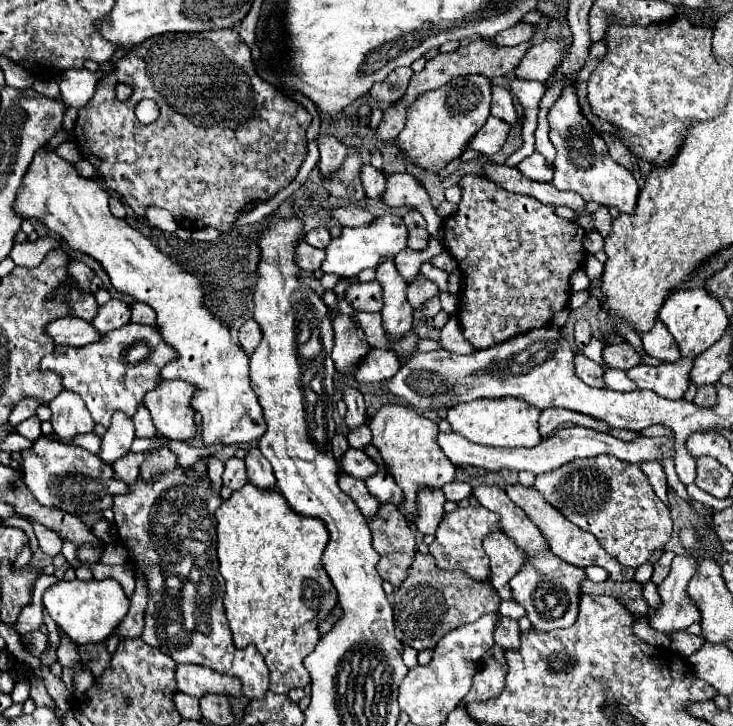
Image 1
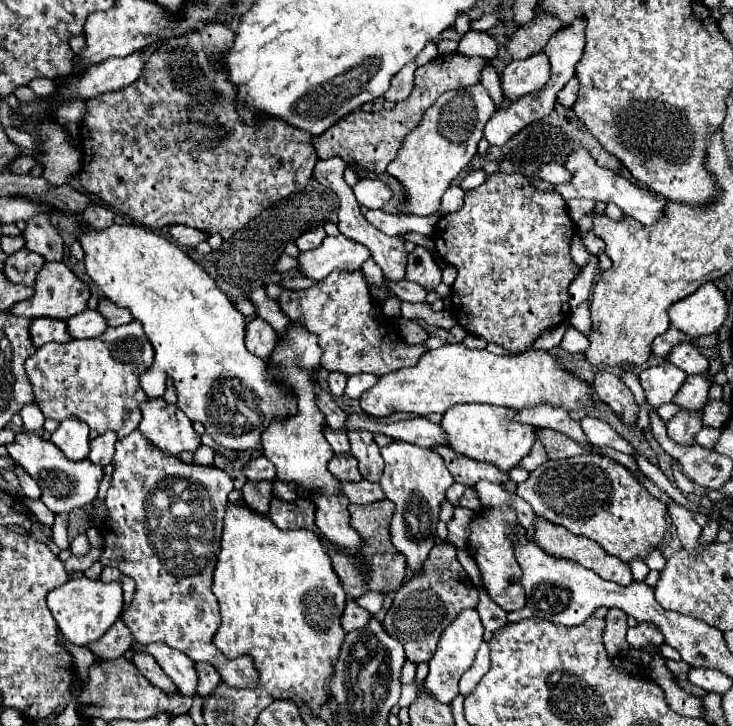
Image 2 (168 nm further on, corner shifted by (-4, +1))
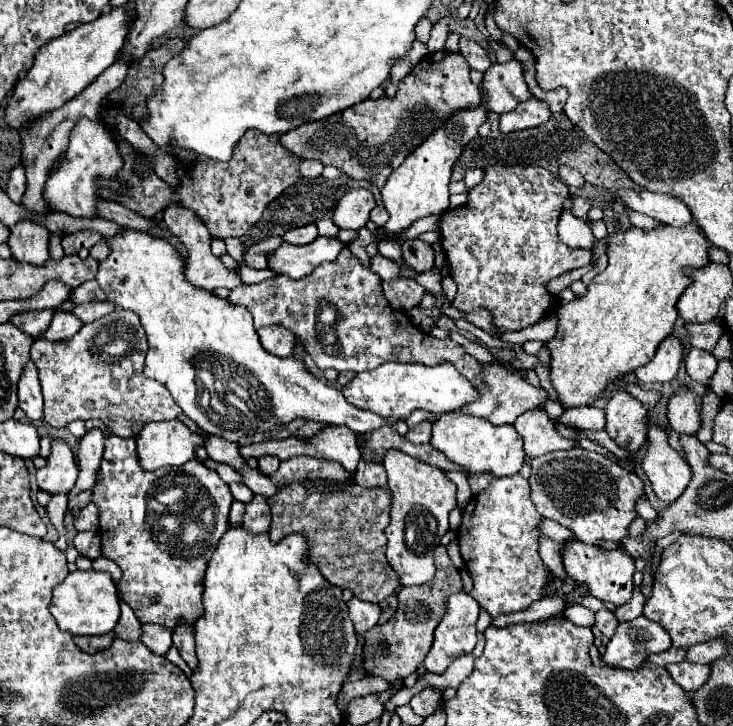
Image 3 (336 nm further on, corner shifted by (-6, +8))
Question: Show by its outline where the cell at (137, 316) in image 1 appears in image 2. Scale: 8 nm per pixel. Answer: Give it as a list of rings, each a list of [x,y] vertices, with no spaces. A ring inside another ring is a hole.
[[[101,296],[99,298],[99,312],[109,320],[109,326],[119,326],[119,324],[127,324],[129,320],[133,320],[131,312],[125,308],[115,306],[109,298]]]

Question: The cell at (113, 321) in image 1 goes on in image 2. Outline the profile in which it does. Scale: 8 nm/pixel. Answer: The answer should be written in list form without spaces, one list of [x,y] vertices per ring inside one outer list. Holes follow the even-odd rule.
[[[85,310],[85,312],[77,314],[77,318],[69,318],[67,326],[69,326],[69,332],[73,334],[75,340],[97,338],[109,328],[107,318],[99,310]]]

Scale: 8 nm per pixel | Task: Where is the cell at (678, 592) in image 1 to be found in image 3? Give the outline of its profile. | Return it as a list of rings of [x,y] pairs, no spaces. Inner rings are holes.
[[[645,617],[633,623],[619,623],[615,635],[601,653],[601,661],[609,667],[619,669],[639,669],[649,655],[667,651],[671,647],[671,637],[657,623],[649,623]],[[649,643],[649,645],[639,645]]]

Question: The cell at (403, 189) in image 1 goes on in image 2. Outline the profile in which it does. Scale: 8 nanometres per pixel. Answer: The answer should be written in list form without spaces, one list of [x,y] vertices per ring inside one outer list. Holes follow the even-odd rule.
[[[359,180],[353,186],[353,194],[357,202],[365,208],[383,208],[391,200],[391,186],[383,180]]]

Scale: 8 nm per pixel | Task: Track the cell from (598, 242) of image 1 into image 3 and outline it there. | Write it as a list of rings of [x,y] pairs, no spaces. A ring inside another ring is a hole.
[[[575,195],[575,197],[573,197],[571,213],[573,213],[575,217],[579,217],[579,219],[587,221],[587,211],[589,211],[589,209],[591,209],[591,205],[589,205],[589,201],[587,201],[585,197],[579,197],[579,195]]]

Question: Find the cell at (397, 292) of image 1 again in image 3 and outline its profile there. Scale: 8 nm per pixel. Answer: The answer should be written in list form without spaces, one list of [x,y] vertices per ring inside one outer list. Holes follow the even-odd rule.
[[[301,161],[299,171],[301,171],[301,175],[303,175],[303,177],[311,179],[311,177],[319,177],[319,175],[321,175],[323,165],[321,165],[321,163],[315,163],[315,161]]]

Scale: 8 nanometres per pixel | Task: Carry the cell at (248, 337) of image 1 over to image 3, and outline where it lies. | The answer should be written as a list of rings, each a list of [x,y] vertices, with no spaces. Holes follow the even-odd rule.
[[[271,325],[271,327],[263,327],[257,331],[259,337],[261,337],[261,343],[263,347],[271,353],[271,355],[277,355],[277,357],[293,357],[293,349],[297,345],[297,337],[279,327],[279,325]]]

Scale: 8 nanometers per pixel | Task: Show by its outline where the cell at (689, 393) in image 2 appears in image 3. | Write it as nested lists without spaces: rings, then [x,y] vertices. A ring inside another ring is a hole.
[[[689,389],[677,391],[669,399],[669,407],[667,407],[669,427],[677,435],[697,435],[701,427],[699,411],[701,411],[701,399],[695,393],[691,393]]]

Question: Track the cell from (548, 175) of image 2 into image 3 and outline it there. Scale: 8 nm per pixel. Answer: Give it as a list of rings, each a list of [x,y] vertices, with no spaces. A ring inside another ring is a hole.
[[[561,167],[559,175],[561,175],[561,179],[563,179],[569,187],[583,187],[583,185],[585,185],[583,177],[579,177],[575,171],[569,171],[567,167]]]

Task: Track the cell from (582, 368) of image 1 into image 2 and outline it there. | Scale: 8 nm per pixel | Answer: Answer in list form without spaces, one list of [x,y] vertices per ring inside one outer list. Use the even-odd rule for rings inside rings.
[[[599,370],[593,378],[593,388],[597,390],[599,400],[603,400],[615,414],[619,414],[625,424],[635,424],[639,406],[633,400],[631,390],[615,374]]]

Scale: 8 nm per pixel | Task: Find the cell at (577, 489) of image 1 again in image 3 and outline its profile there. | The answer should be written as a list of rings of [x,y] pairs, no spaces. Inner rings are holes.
[[[581,447],[551,451],[535,457],[531,467],[531,499],[545,519],[565,525],[579,541],[587,545],[593,545],[601,539],[619,541],[627,535],[627,527],[637,517],[635,501],[645,493],[645,485],[635,473],[627,473],[611,459]]]

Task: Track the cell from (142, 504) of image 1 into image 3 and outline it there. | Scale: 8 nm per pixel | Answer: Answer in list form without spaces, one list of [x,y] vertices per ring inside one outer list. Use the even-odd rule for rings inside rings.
[[[115,435],[109,437],[109,439],[105,439],[105,453],[103,453],[103,461],[101,461],[99,471],[101,471],[101,473],[99,473],[99,479],[97,479],[95,487],[93,487],[93,499],[91,499],[91,501],[99,507],[99,537],[101,537],[101,541],[103,541],[103,557],[113,559],[113,561],[119,565],[119,569],[123,571],[123,577],[121,577],[121,581],[119,581],[119,589],[121,589],[123,601],[135,611],[135,615],[137,615],[137,619],[139,619],[141,623],[157,623],[157,625],[163,625],[163,627],[167,627],[167,629],[175,627],[177,619],[191,619],[191,623],[195,623],[195,621],[199,619],[199,615],[203,615],[203,603],[201,603],[201,599],[203,599],[203,571],[207,569],[207,559],[213,555],[213,551],[215,551],[219,539],[221,539],[223,533],[229,529],[229,525],[227,525],[227,511],[229,511],[229,507],[231,507],[231,503],[233,503],[229,485],[227,485],[225,481],[221,481],[221,477],[217,475],[217,471],[205,467],[199,459],[187,461],[183,467],[165,467],[165,469],[159,469],[159,471],[153,471],[153,473],[143,471],[143,469],[139,467],[137,455],[135,455],[135,441],[133,441],[133,439],[121,439],[121,437],[115,437]],[[163,485],[167,485],[167,489],[169,489],[169,487],[179,487],[179,489],[183,491],[183,497],[181,497],[179,501],[171,503],[171,505],[163,505],[163,503],[157,499],[157,495],[163,491]],[[191,495],[193,495],[193,497],[191,497]],[[147,497],[149,497],[149,503],[147,503]],[[199,499],[201,499],[201,505],[195,507],[195,503],[197,503]],[[167,507],[169,507],[169,509],[167,509]]]

